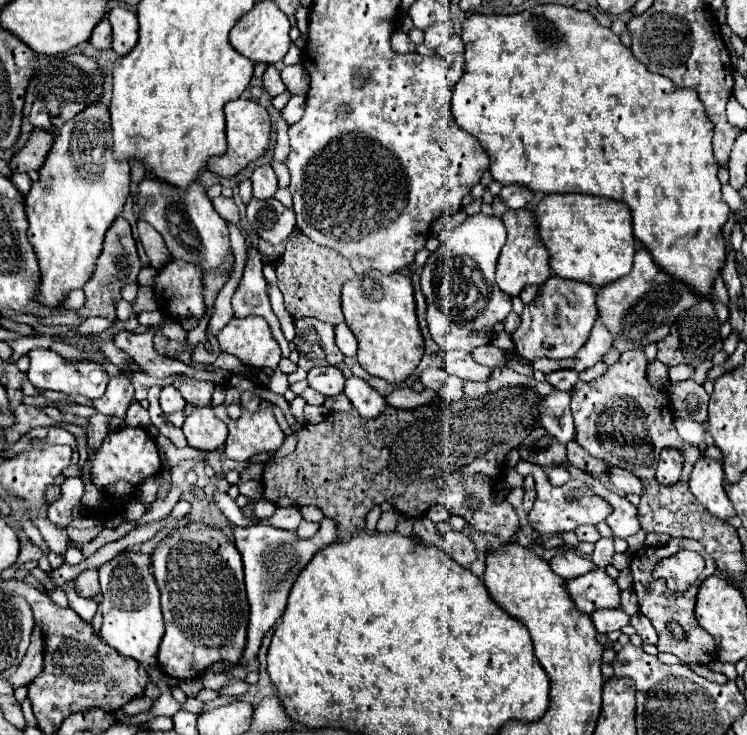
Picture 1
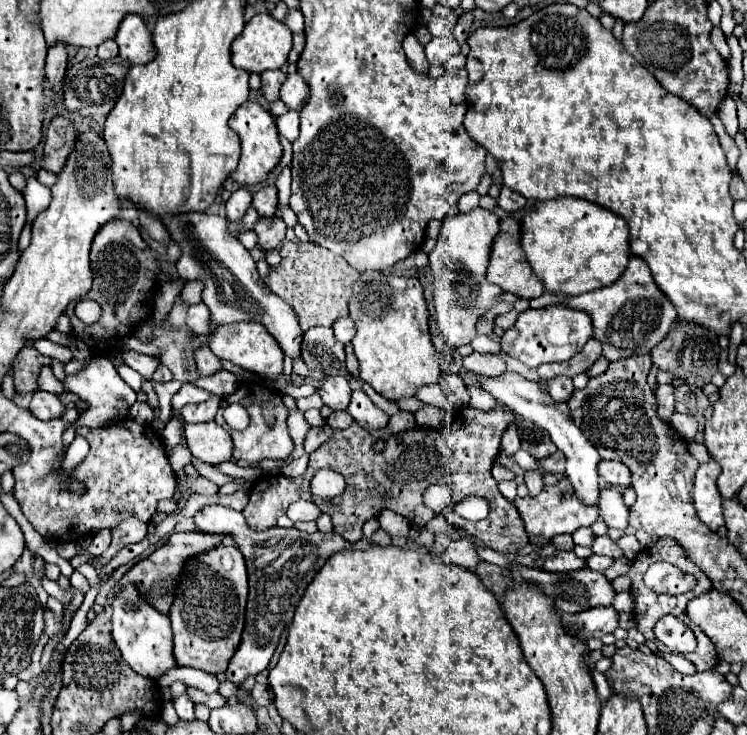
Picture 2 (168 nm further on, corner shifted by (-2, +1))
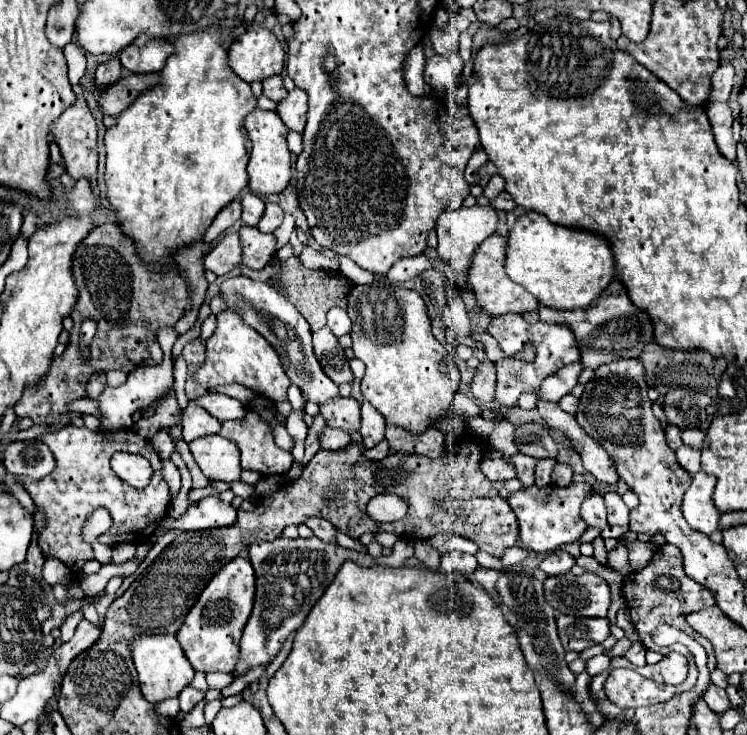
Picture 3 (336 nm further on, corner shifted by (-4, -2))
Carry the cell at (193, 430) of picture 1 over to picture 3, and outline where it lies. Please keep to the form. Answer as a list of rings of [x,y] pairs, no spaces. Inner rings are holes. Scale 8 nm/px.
[[[222,435],[198,437],[190,443],[190,451],[208,479],[216,481],[238,481],[240,479],[240,451],[232,441]]]

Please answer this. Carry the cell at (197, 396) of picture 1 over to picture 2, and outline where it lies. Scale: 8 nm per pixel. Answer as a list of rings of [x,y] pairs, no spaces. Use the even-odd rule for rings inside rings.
[[[212,396],[210,402],[202,402],[202,404],[188,404],[180,410],[180,416],[186,424],[200,424],[200,422],[212,422],[218,410],[220,398]]]

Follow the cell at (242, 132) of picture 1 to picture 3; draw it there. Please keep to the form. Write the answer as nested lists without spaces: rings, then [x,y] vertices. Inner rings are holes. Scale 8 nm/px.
[[[254,109],[252,113],[246,115],[244,129],[248,131],[252,141],[252,151],[248,161],[248,177],[250,177],[248,187],[256,195],[280,193],[290,183],[290,151],[286,145],[286,131],[288,131],[286,125],[280,121],[278,113]]]

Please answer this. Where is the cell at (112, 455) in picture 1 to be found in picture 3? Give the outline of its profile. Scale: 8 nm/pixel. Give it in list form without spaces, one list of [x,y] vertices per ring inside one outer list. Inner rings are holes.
[[[66,425],[54,433],[44,433],[40,435],[40,439],[46,441],[46,445],[50,447],[56,459],[56,469],[40,481],[28,477],[18,477],[18,481],[20,485],[24,485],[36,507],[46,517],[46,525],[38,535],[38,545],[44,557],[64,561],[78,577],[82,561],[94,557],[92,545],[80,537],[80,529],[96,507],[106,507],[114,519],[112,529],[98,537],[100,543],[116,545],[116,543],[150,541],[150,535],[168,515],[172,493],[168,483],[160,475],[160,457],[148,439],[140,437],[134,429],[110,433],[110,431],[90,431],[88,427],[74,427],[74,425]],[[116,451],[136,453],[148,459],[148,463],[154,469],[154,475],[144,489],[136,489],[126,481],[120,481],[120,477],[112,473],[110,457]]]

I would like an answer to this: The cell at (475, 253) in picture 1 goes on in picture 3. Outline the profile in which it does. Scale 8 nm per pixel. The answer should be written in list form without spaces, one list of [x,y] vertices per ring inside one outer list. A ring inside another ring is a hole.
[[[460,207],[456,211],[444,211],[438,217],[438,225],[436,225],[436,233],[438,233],[438,255],[442,261],[450,263],[456,273],[458,273],[458,281],[454,283],[452,293],[462,295],[464,287],[468,285],[468,265],[472,265],[472,257],[476,253],[476,249],[480,247],[480,243],[490,237],[496,231],[498,225],[498,215],[492,207]]]

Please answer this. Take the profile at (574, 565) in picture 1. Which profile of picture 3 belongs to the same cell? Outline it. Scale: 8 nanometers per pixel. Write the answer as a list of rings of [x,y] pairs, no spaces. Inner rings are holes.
[[[564,551],[550,553],[550,555],[540,563],[540,569],[542,569],[546,575],[564,575],[564,573],[568,573],[572,567],[574,567],[574,557],[568,555],[568,553],[564,553]]]

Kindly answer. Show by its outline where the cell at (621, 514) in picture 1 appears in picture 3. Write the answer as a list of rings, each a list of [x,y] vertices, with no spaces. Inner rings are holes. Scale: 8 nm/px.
[[[606,493],[606,507],[608,507],[608,525],[626,527],[630,523],[628,521],[630,509],[624,505],[624,501],[618,493]]]

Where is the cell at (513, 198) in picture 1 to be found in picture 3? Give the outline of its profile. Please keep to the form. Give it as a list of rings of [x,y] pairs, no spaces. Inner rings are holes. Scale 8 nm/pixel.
[[[502,191],[496,199],[490,201],[490,205],[496,209],[496,211],[514,211],[516,209],[516,203],[512,201],[512,195],[508,195],[506,191]]]

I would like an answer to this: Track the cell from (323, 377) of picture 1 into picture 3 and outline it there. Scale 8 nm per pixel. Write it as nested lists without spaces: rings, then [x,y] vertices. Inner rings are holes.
[[[336,397],[336,401],[326,401],[320,405],[320,413],[330,427],[338,427],[348,433],[360,429],[360,403],[354,397]]]

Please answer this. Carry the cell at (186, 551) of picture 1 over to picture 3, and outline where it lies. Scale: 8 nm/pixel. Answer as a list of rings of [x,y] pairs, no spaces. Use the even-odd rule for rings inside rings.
[[[236,557],[236,561],[228,561],[228,565],[224,565],[216,573],[216,577],[212,577],[212,581],[208,581],[196,605],[188,611],[182,627],[176,633],[190,665],[196,671],[232,673],[240,653],[238,643],[252,611],[254,591],[254,569],[246,557]]]

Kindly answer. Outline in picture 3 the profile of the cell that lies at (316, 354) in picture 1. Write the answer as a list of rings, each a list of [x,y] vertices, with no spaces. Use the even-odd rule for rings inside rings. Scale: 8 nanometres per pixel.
[[[322,327],[312,333],[312,345],[316,359],[320,361],[324,373],[334,381],[334,383],[350,383],[354,381],[348,359],[344,355],[344,349],[340,351],[338,339],[332,335],[328,327]]]

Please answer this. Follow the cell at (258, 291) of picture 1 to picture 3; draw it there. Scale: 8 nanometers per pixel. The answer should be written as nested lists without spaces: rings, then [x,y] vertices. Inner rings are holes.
[[[246,193],[240,197],[240,203],[242,203],[242,223],[256,225],[264,213],[264,201],[258,195]]]

